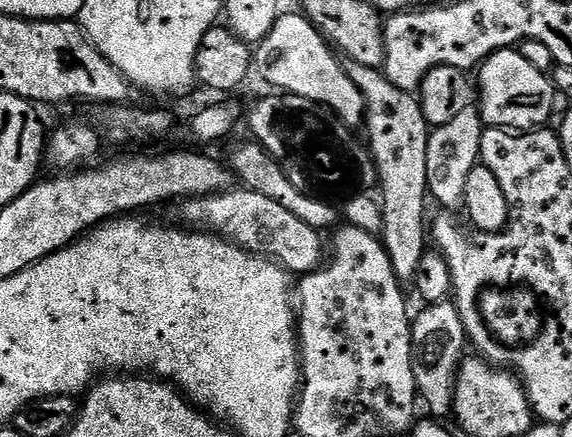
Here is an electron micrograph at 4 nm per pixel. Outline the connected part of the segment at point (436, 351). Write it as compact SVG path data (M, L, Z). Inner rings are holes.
M453 299L426 304L423 309L419 316L413 317L410 326L414 387L421 403L423 400L430 407L431 417L449 417L454 406L454 380L458 377L458 366L464 359L462 351L468 348L468 337Z

